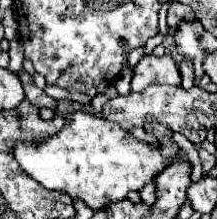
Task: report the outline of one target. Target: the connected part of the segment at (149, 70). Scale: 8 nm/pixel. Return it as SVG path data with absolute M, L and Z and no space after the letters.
M143 56L139 64L133 68L133 78L131 78L131 90L143 92L151 84L171 84L179 86L181 76L177 70L177 64L171 56Z

